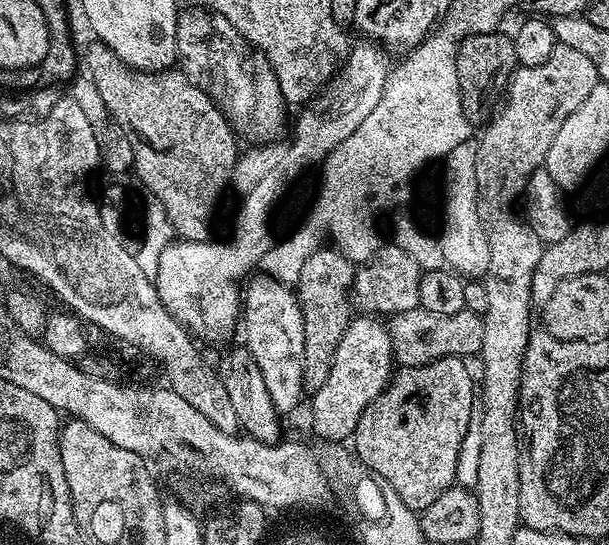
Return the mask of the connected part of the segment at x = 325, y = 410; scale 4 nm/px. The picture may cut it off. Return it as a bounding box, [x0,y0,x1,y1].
[311,317,393,443]

